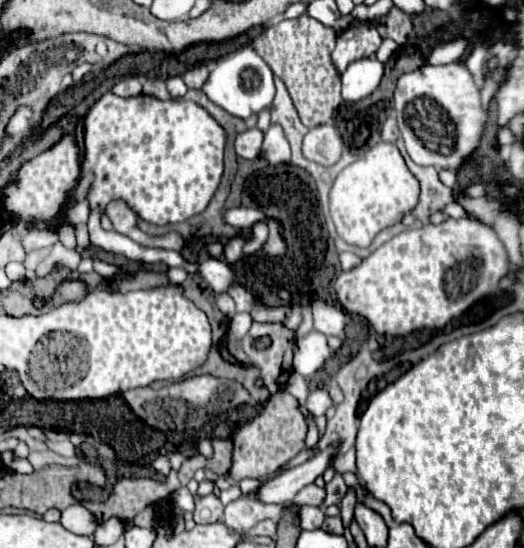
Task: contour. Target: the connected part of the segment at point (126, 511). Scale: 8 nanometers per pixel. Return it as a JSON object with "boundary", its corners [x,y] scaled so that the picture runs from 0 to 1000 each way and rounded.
{"boundary":[[[332,858],[321,865],[317,880],[302,880],[290,872],[229,872],[214,887],[198,916],[156,916],[156,923],[164,923],[187,953],[202,953],[218,942],[233,953],[252,953],[263,934],[271,934],[298,912],[324,905],[328,894],[336,894],[340,887],[344,883]]]}

